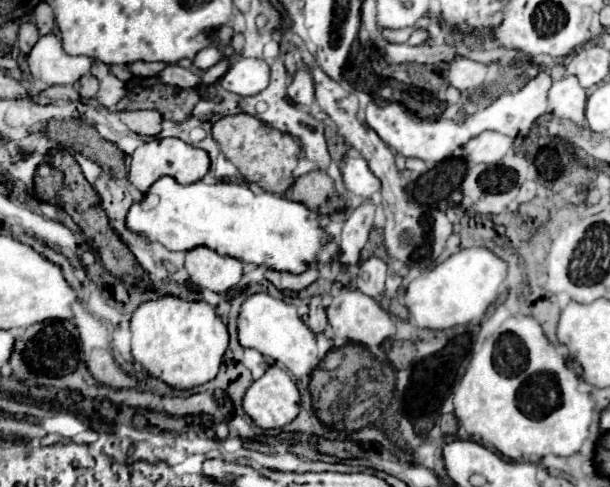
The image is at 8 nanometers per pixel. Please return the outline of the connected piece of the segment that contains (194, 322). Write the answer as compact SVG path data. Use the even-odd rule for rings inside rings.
M166 294L156 300L142 302L132 314L132 356L140 362L150 374L162 378L166 384L186 390L200 384L206 384L218 374L224 352L228 348L228 328L218 316L216 306L210 306L206 300L182 300L178 296Z

